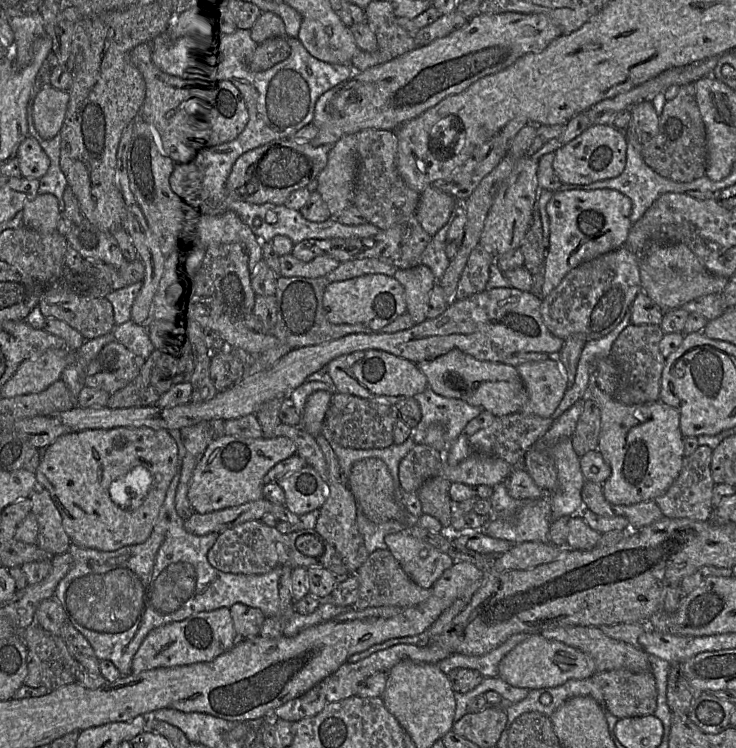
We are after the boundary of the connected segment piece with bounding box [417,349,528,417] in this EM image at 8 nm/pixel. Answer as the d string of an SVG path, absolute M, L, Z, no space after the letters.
M452 349L434 360L417 365L427 377L429 388L438 395L481 406L497 417L521 411L528 399L517 368L506 363L478 360L459 349Z

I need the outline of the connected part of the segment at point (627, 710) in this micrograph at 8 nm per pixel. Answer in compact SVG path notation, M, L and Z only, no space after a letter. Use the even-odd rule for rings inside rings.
M602 671L591 678L599 685L607 709L618 719L654 714L658 691L652 671Z

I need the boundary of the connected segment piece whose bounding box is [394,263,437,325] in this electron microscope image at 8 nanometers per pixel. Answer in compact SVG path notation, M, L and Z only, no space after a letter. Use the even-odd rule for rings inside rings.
M419 264L409 269L397 269L394 277L400 282L405 291L407 313L415 324L427 319L430 293L437 279L429 267Z

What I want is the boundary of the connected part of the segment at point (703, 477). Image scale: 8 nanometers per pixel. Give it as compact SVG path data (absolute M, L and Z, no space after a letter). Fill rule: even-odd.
M706 445L699 446L691 455L684 456L679 475L668 490L654 501L664 516L669 518L688 518L695 521L707 521L713 512L713 489L715 483L711 476L713 450Z

